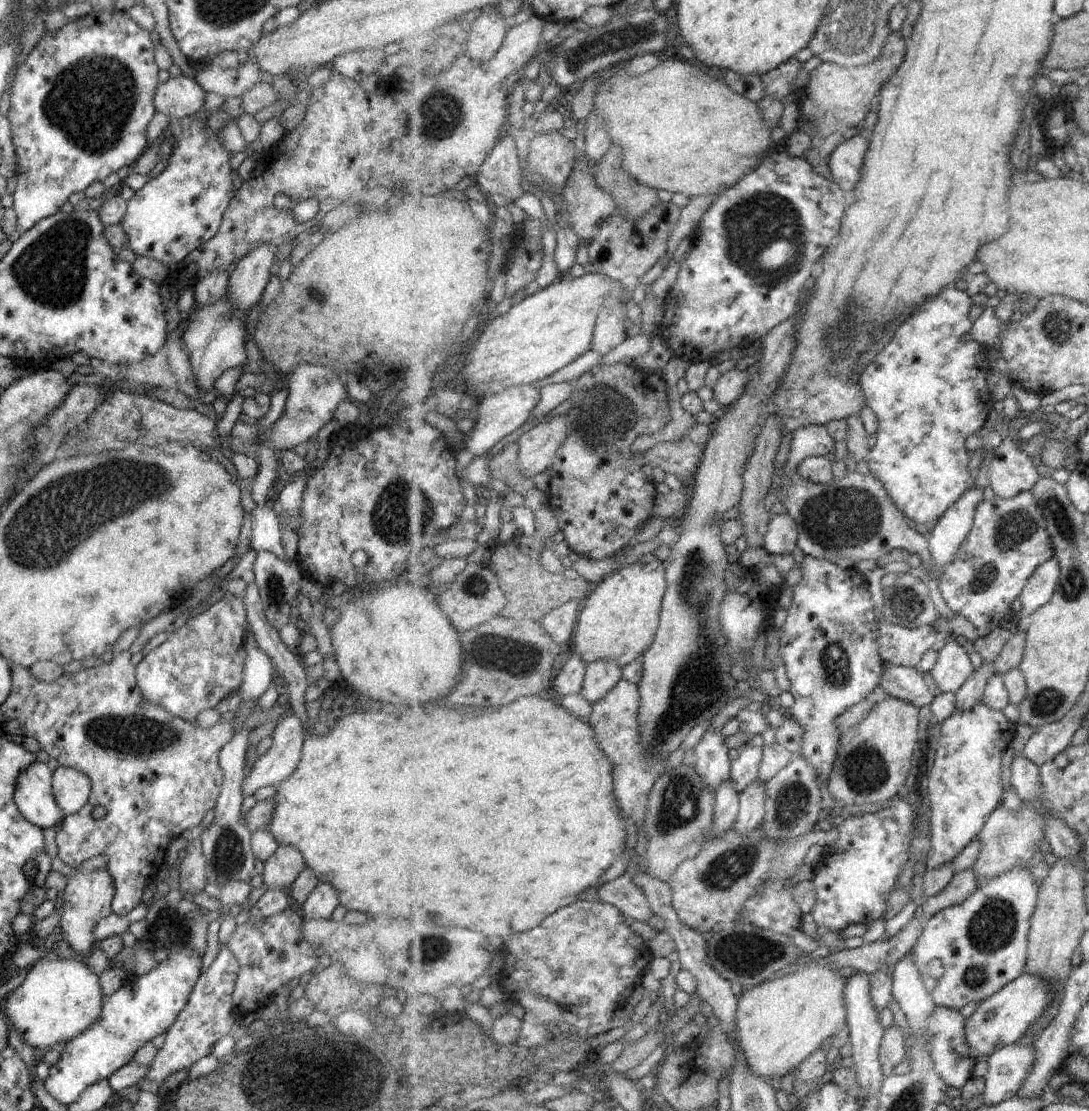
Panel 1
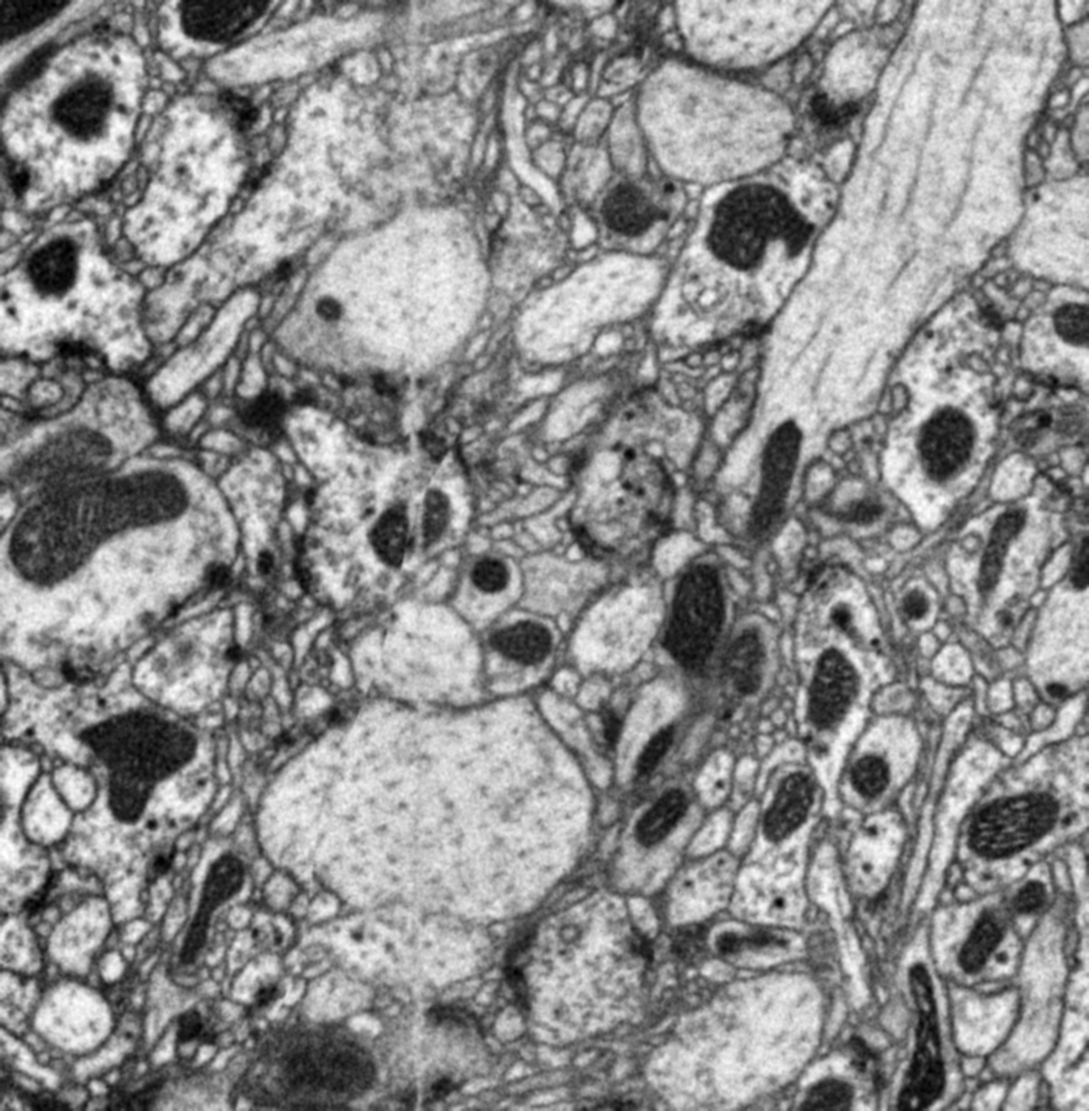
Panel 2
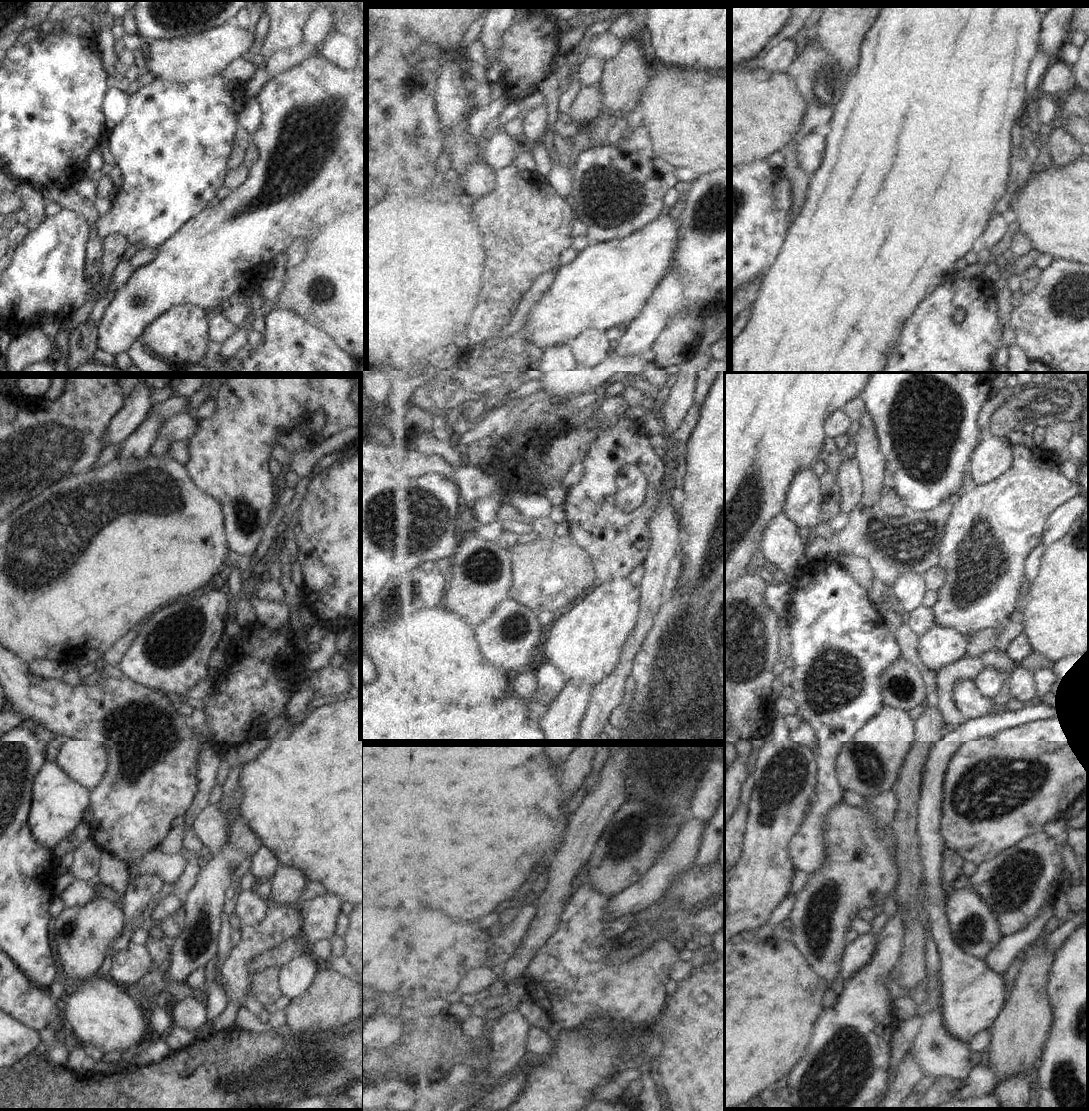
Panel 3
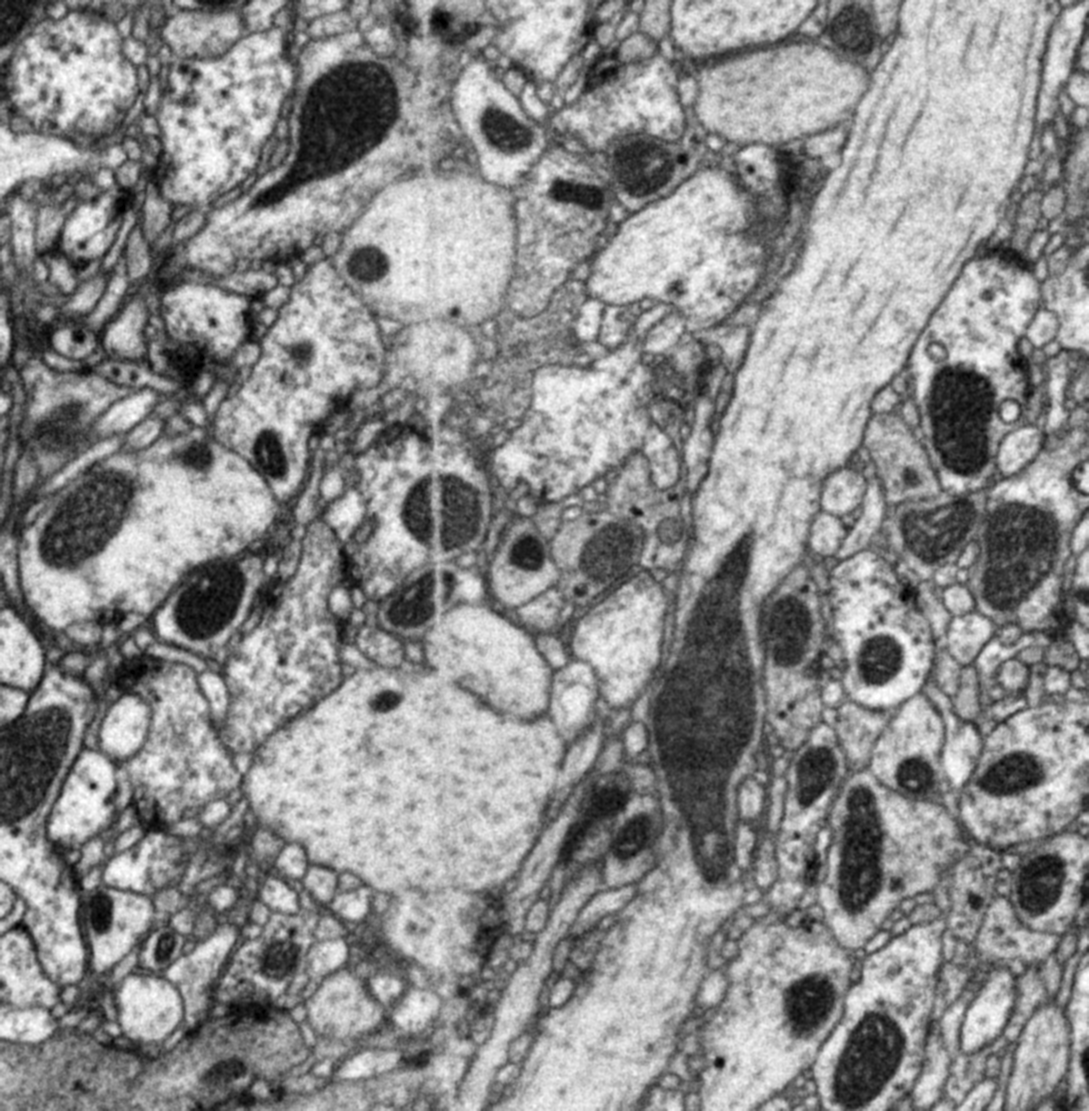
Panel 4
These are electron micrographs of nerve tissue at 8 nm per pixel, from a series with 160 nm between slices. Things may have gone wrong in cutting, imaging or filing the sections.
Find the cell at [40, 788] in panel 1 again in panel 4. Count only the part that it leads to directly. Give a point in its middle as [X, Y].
[85, 807]

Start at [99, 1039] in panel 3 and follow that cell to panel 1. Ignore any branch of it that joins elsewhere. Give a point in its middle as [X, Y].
[57, 1000]

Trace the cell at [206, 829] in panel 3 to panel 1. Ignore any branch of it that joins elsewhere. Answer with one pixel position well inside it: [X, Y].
[270, 769]

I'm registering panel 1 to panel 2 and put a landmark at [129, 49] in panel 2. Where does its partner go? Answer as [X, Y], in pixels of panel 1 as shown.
[132, 40]

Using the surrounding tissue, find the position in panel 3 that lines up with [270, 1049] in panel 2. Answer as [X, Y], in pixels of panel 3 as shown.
[274, 1042]

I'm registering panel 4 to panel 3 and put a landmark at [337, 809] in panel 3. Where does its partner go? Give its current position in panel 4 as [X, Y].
[366, 790]

